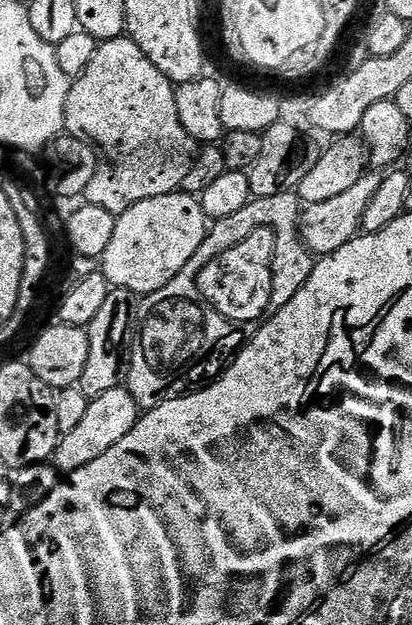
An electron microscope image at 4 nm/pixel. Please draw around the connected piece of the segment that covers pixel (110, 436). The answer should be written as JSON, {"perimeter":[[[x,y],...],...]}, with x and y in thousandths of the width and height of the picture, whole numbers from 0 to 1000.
{"perimeter":[[[289,619],[272,626],[252,626],[252,632],[226,637],[214,659],[206,661],[199,675],[163,693],[141,701],[141,714],[126,733],[126,742],[143,758],[167,760],[194,754],[194,747],[214,747],[214,741],[243,734],[252,722],[272,722],[320,683],[330,683],[340,666],[340,656],[330,638],[318,632],[313,621]]]}

